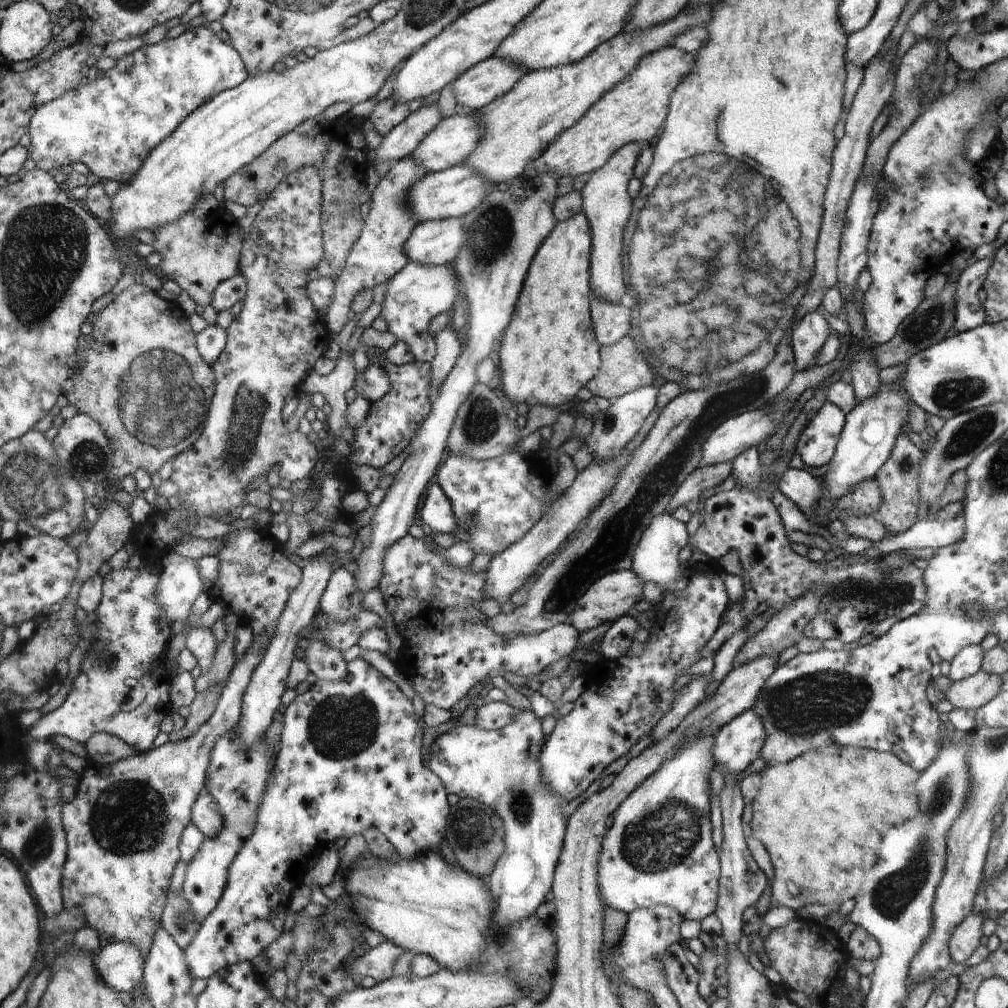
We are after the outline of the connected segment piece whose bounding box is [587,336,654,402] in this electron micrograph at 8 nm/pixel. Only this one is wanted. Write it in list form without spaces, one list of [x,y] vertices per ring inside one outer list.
[[[630,336],[623,337],[621,341],[612,344],[612,346],[601,346],[601,366],[593,381],[588,382],[588,390],[592,395],[600,396],[610,401],[617,401],[618,398],[625,396],[632,390],[643,388],[652,384],[652,372],[648,370],[646,360],[634,346]]]

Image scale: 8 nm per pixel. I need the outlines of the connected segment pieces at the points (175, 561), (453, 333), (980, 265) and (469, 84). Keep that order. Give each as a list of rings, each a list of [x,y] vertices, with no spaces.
[[[170,553],[167,556],[168,558],[166,557],[168,563],[165,564],[162,574],[158,575],[156,602],[170,622],[186,623],[192,604],[203,593],[204,582],[198,564],[194,560],[190,560],[190,558],[182,558],[182,556],[178,555]]]
[[[451,325],[444,328],[438,336],[435,336],[437,347],[436,357],[432,360],[433,378],[432,384],[440,388],[440,384],[448,377],[454,368],[456,360],[462,353],[461,342],[459,341],[461,332],[457,332]]]
[[[996,251],[991,252],[984,259],[972,259],[959,274],[956,282],[956,302],[954,302],[956,314],[954,314],[953,326],[958,333],[973,330],[985,323],[986,312],[977,294],[986,282],[994,256]]]
[[[491,57],[456,79],[452,90],[457,103],[476,111],[513,90],[525,74],[522,66],[506,62],[504,58]]]

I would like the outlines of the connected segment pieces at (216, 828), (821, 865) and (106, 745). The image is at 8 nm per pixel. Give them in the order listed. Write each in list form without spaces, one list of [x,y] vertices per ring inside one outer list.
[[[210,794],[197,799],[193,807],[192,824],[202,832],[204,838],[214,838],[222,832],[225,820],[221,818],[221,808]]]
[[[832,746],[820,752],[806,752],[790,762],[770,763],[760,773],[762,782],[758,786],[758,794],[753,798],[752,802],[752,822],[750,828],[753,832],[752,836],[759,840],[766,848],[772,866],[774,866],[774,878],[768,894],[769,907],[786,907],[798,909],[808,905],[819,904],[838,904],[855,898],[857,889],[862,885],[864,874],[870,871],[870,868],[876,864],[878,854],[876,854],[876,846],[879,840],[892,826],[902,824],[910,818],[914,818],[918,813],[918,800],[916,800],[916,790],[914,790],[914,782],[918,778],[919,772],[913,770],[910,766],[904,764],[892,753],[882,753],[873,749],[862,749],[855,747],[836,746],[836,750],[832,752]]]
[[[98,732],[88,738],[85,748],[89,759],[100,764],[115,764],[118,760],[129,758],[136,753],[124,740],[106,732]]]

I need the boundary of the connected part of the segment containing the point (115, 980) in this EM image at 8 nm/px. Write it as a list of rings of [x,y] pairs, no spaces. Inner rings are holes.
[[[132,942],[108,943],[96,954],[94,966],[114,991],[131,993],[143,983],[145,957]]]

